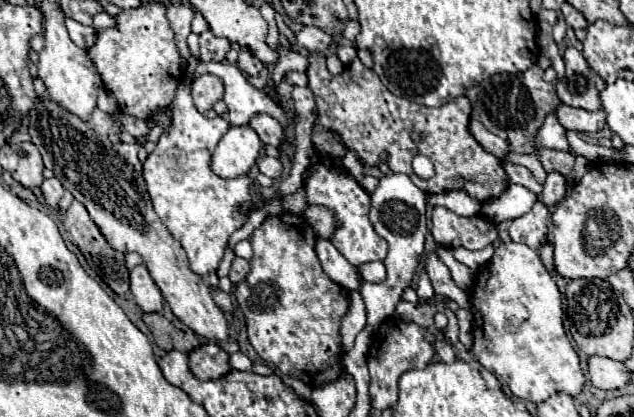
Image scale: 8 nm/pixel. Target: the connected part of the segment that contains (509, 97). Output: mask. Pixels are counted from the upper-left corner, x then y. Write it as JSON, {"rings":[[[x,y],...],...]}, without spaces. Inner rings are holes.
{"rings":[[[533,65],[525,73],[493,75],[491,79],[481,81],[479,85],[473,85],[471,89],[467,89],[465,97],[471,101],[471,107],[473,107],[471,119],[477,119],[479,123],[483,123],[485,129],[495,133],[497,137],[505,137],[513,153],[535,155],[547,173],[557,171],[557,173],[569,175],[575,161],[573,153],[555,151],[555,149],[535,149],[535,139],[533,139],[535,133],[543,125],[545,115],[555,111],[559,105],[555,87],[543,81],[543,69]]]}

